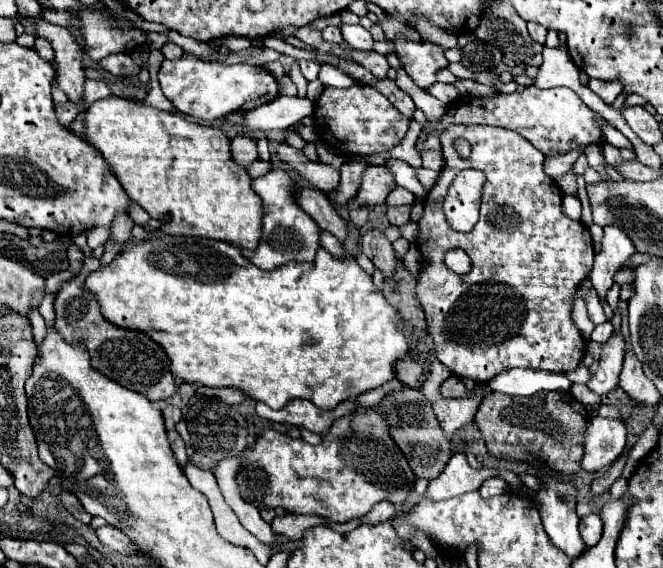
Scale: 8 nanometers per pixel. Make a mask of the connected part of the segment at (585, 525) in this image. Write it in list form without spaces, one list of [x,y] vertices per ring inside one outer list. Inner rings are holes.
[[[598,512],[580,520],[580,534],[586,546],[598,544],[598,540],[602,538],[602,518]]]

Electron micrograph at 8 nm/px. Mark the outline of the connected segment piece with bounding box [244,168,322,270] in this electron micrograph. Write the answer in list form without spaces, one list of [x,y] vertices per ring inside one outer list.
[[[272,168],[268,174],[252,180],[254,192],[264,202],[264,232],[260,246],[252,250],[244,250],[244,256],[262,270],[274,270],[288,262],[312,262],[316,250],[320,248],[320,226],[296,204],[294,188],[296,182],[282,168]]]

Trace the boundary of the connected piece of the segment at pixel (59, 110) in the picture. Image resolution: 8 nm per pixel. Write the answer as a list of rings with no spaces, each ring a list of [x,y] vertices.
[[[70,102],[64,106],[56,106],[56,118],[66,128],[72,124],[72,120],[78,116],[78,112],[80,112],[80,108],[76,104],[70,104]]]

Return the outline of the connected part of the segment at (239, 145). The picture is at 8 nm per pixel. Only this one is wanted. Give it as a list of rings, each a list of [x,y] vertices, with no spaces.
[[[238,134],[232,138],[232,156],[240,166],[250,166],[254,160],[258,160],[256,140],[244,134]]]

